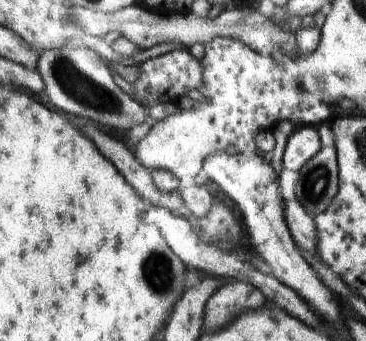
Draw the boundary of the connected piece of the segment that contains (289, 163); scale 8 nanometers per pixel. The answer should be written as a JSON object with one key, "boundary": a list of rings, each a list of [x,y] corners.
{"boundary":[[[303,126],[295,128],[289,136],[282,156],[283,168],[288,170],[299,170],[308,162],[321,147],[321,140],[317,133],[316,126]]]}

